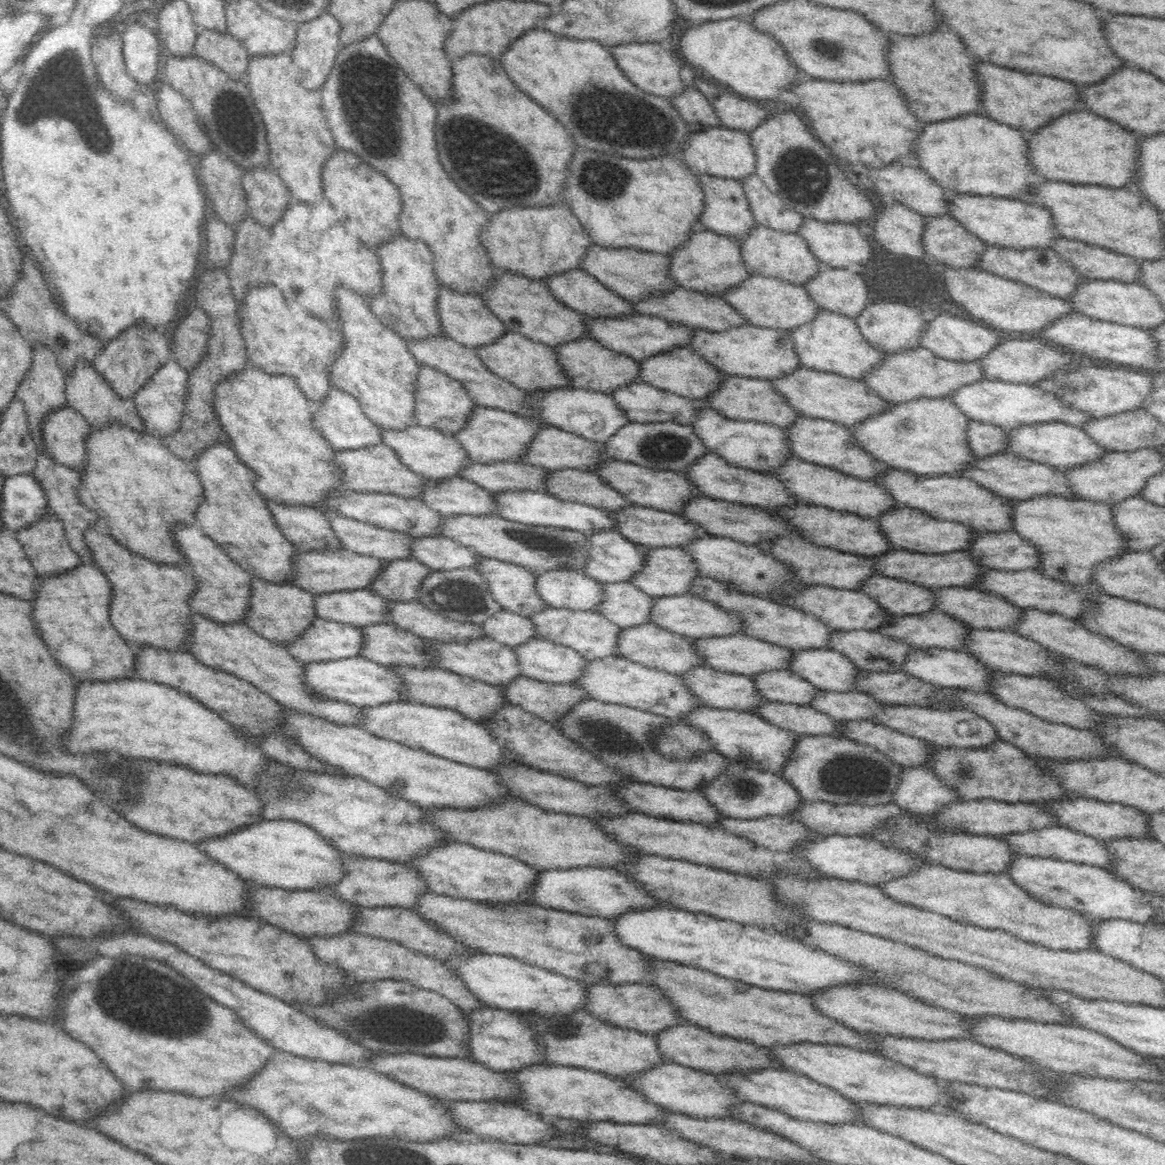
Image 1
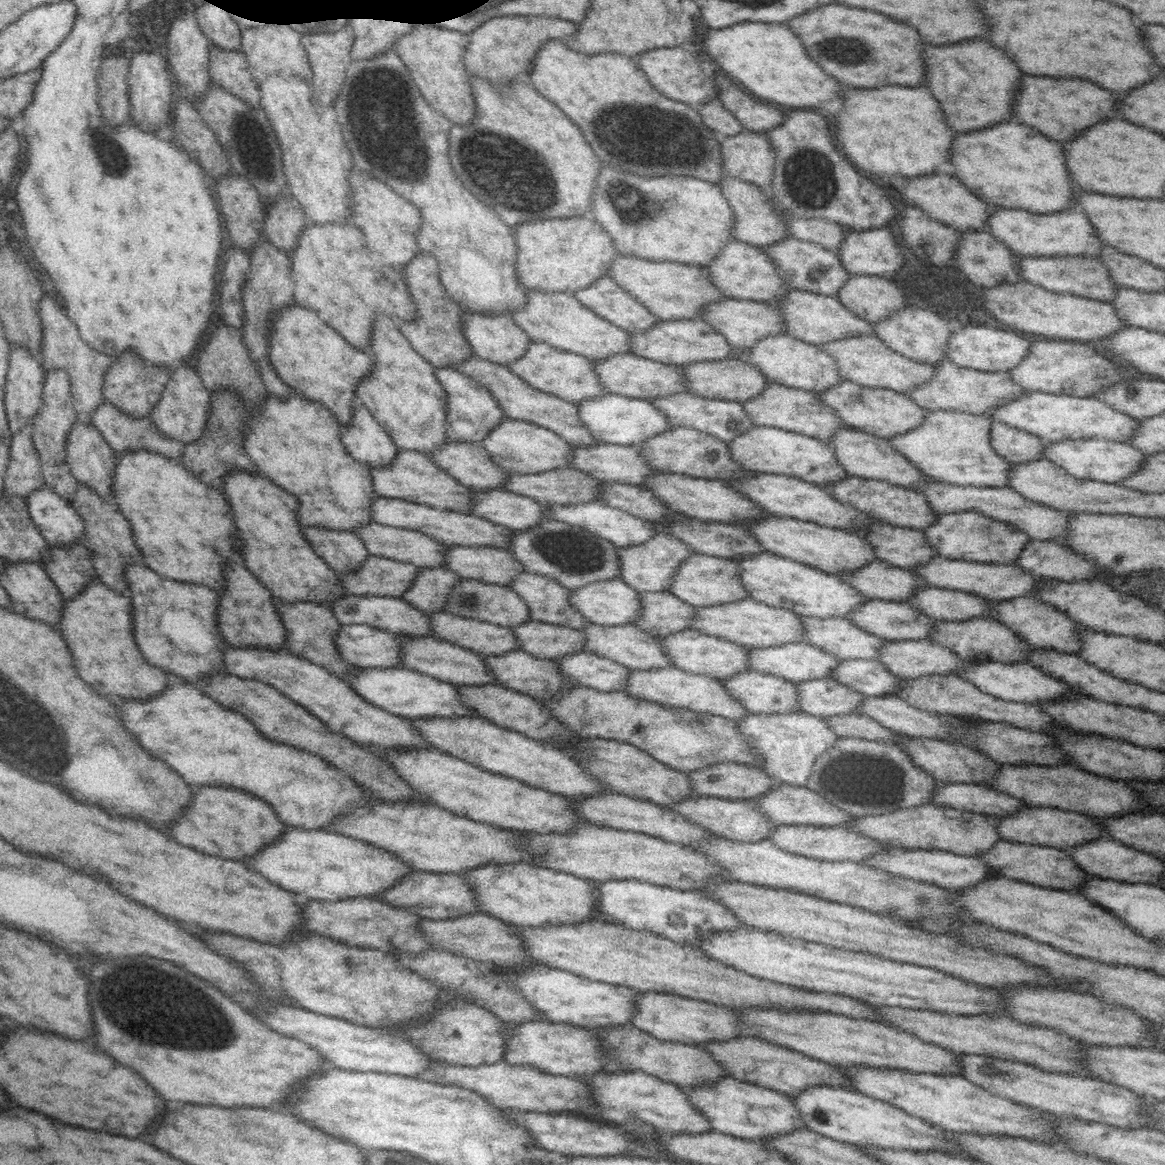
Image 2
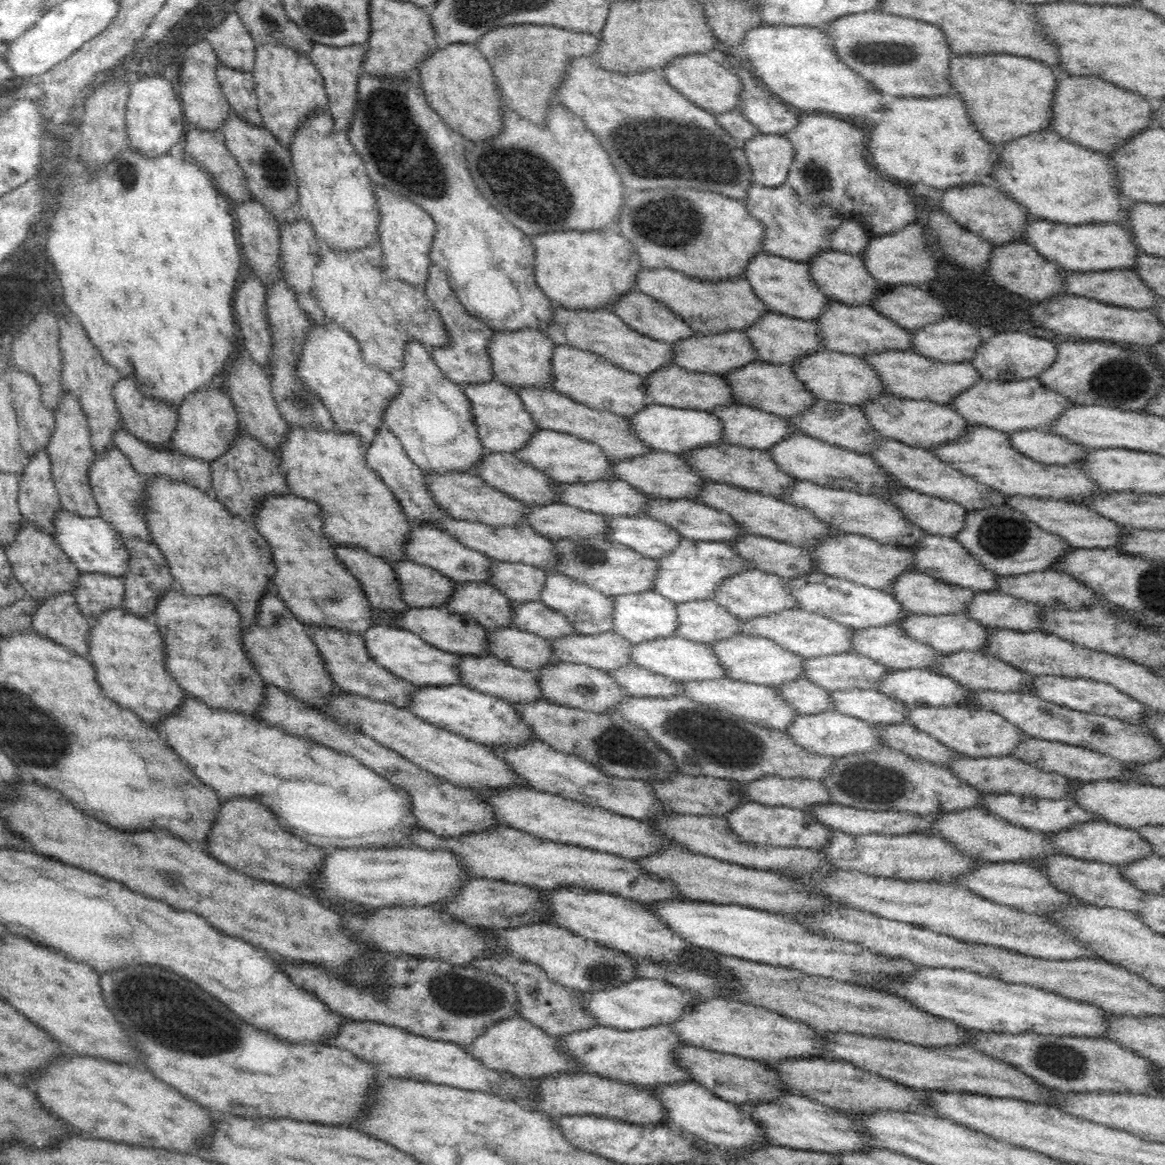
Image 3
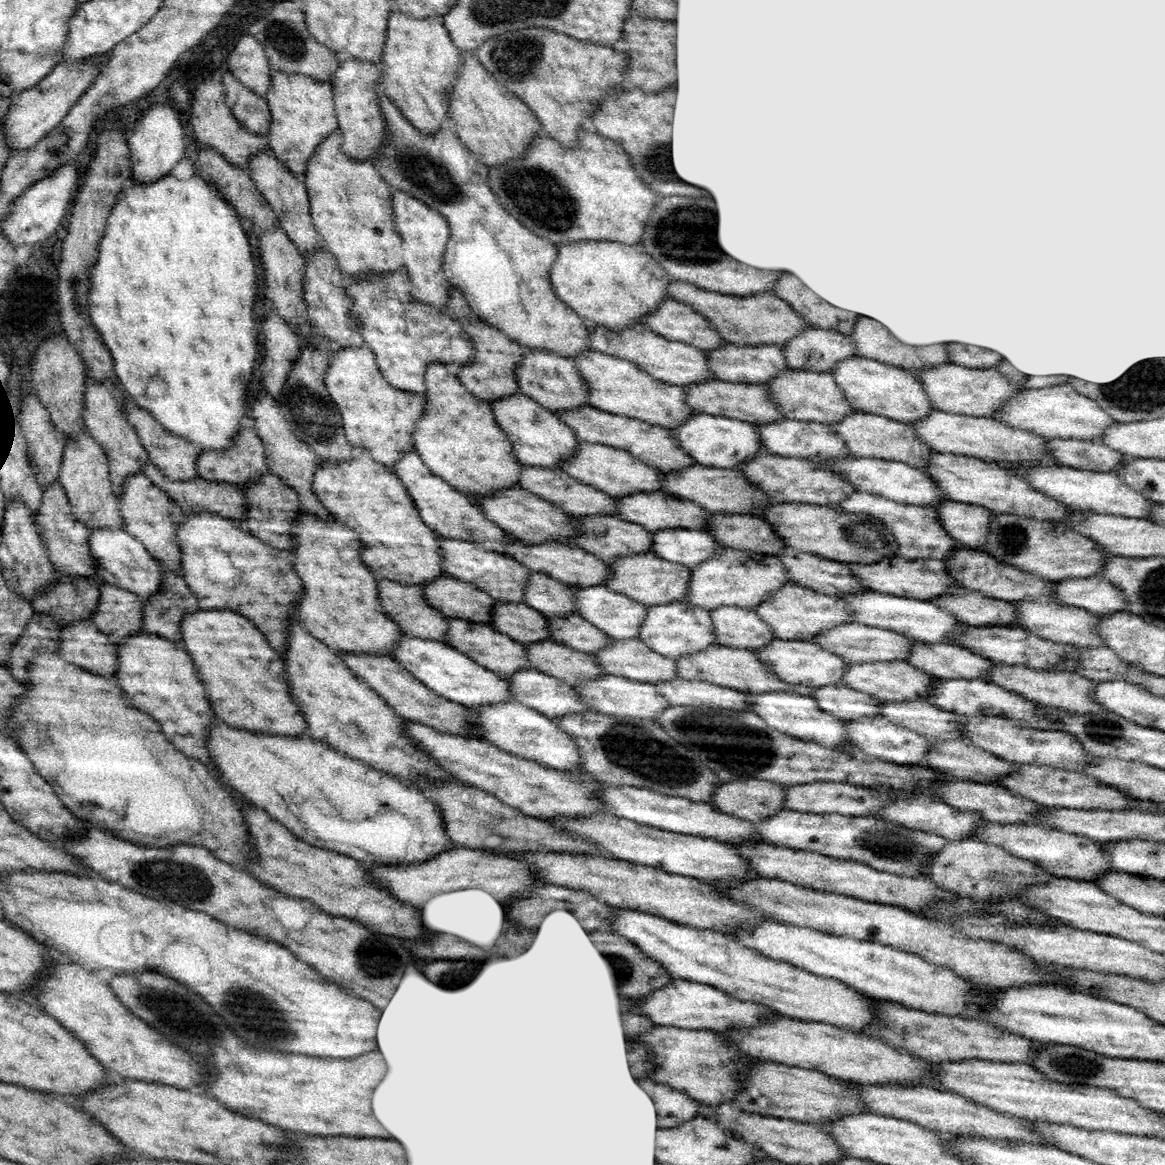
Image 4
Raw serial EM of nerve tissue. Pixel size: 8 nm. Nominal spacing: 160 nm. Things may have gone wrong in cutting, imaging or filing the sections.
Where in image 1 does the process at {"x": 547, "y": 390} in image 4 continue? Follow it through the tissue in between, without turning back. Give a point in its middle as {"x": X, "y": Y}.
{"x": 464, "y": 318}

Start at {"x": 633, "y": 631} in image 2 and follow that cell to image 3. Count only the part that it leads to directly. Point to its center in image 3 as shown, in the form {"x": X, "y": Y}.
{"x": 675, "y": 658}

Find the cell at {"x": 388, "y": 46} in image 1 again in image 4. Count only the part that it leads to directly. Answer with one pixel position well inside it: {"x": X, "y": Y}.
{"x": 490, "y": 119}

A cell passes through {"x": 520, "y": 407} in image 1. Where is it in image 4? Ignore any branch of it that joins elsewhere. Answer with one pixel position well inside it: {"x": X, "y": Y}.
{"x": 657, "y": 446}

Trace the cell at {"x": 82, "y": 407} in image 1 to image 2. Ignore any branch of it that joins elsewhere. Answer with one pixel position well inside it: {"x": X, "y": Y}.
{"x": 123, "y": 433}

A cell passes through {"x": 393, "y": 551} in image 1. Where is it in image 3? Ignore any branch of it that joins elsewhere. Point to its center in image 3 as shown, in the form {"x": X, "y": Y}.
{"x": 432, "y": 547}

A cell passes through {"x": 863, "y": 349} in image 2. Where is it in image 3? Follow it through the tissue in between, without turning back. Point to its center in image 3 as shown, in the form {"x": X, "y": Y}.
{"x": 906, "y": 374}

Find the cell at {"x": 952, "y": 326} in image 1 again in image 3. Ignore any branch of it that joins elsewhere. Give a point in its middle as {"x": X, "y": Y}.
{"x": 1007, "y": 356}

